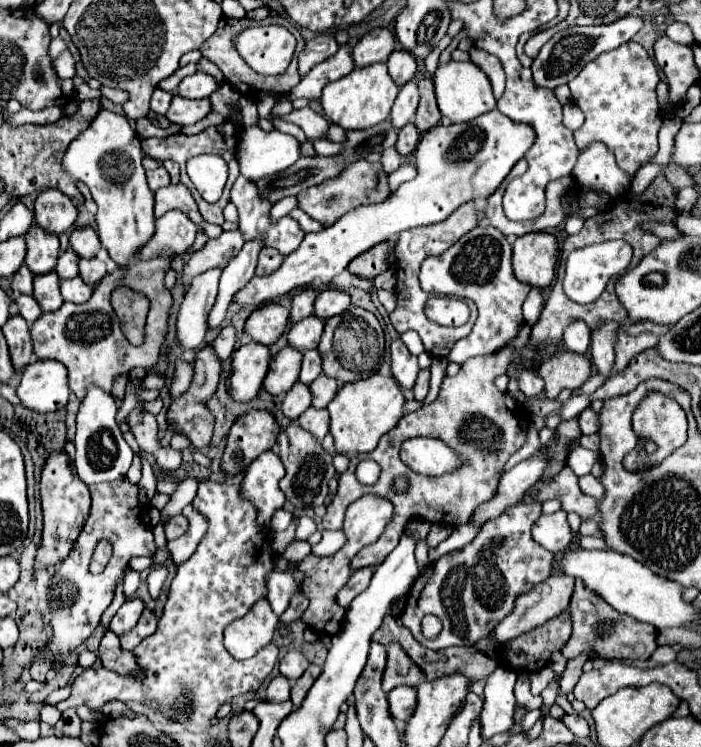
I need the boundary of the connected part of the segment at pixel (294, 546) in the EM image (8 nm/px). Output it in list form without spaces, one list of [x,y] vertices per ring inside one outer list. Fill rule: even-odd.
[[[291,541],[283,553],[285,559],[289,559],[293,565],[297,565],[305,555],[311,553],[311,545],[307,541]]]

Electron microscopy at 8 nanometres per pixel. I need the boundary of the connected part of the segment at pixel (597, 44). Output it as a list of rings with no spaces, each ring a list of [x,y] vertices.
[[[625,16],[609,25],[597,25],[597,27],[569,27],[565,31],[559,31],[555,33],[545,45],[543,49],[539,51],[539,55],[535,57],[533,65],[531,65],[531,71],[533,71],[533,79],[535,79],[535,85],[539,87],[549,87],[549,89],[555,89],[563,83],[567,83],[571,77],[575,77],[583,65],[587,65],[589,61],[597,59],[601,53],[605,51],[611,51],[615,47],[629,41],[635,33],[641,29],[644,22],[643,19],[636,16]]]

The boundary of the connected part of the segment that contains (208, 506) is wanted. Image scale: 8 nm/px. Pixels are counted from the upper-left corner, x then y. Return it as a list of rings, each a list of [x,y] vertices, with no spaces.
[[[211,481],[199,483],[199,491],[197,491],[197,497],[193,499],[193,505],[209,519],[209,529],[207,529],[207,535],[201,539],[199,547],[195,549],[195,553],[179,565],[177,577],[171,583],[171,591],[169,591],[169,599],[165,603],[163,617],[157,623],[157,631],[133,649],[137,663],[145,671],[143,673],[145,679],[139,681],[133,677],[109,673],[103,667],[101,669],[93,669],[93,667],[85,669],[81,675],[75,677],[69,699],[55,705],[61,713],[69,707],[79,707],[79,705],[87,705],[89,709],[97,711],[107,701],[135,699],[139,703],[149,701],[149,705],[157,705],[157,709],[161,713],[183,723],[187,729],[207,729],[209,731],[211,729],[209,719],[215,717],[217,709],[223,703],[229,703],[237,695],[249,693],[249,689],[257,691],[261,687],[261,683],[265,681],[265,677],[273,671],[273,667],[279,659],[279,647],[273,641],[269,645],[265,645],[255,657],[245,659],[245,661],[233,659],[223,649],[225,625],[243,617],[251,609],[253,601],[259,601],[267,595],[265,575],[275,565],[273,549],[271,549],[267,533],[265,533],[267,529],[261,529],[257,525],[255,507],[249,505],[247,499],[239,497],[239,485],[221,485],[221,483],[211,483]]]

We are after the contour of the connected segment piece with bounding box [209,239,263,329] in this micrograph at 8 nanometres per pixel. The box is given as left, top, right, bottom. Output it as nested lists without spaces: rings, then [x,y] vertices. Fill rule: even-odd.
[[[249,241],[243,245],[241,253],[237,257],[233,257],[233,261],[229,261],[229,265],[223,269],[221,273],[221,281],[219,281],[219,295],[217,295],[217,303],[213,307],[213,311],[209,313],[209,327],[215,329],[221,325],[227,307],[231,305],[233,295],[243,289],[249,279],[255,275],[255,265],[257,265],[257,255],[261,251],[263,241]]]

